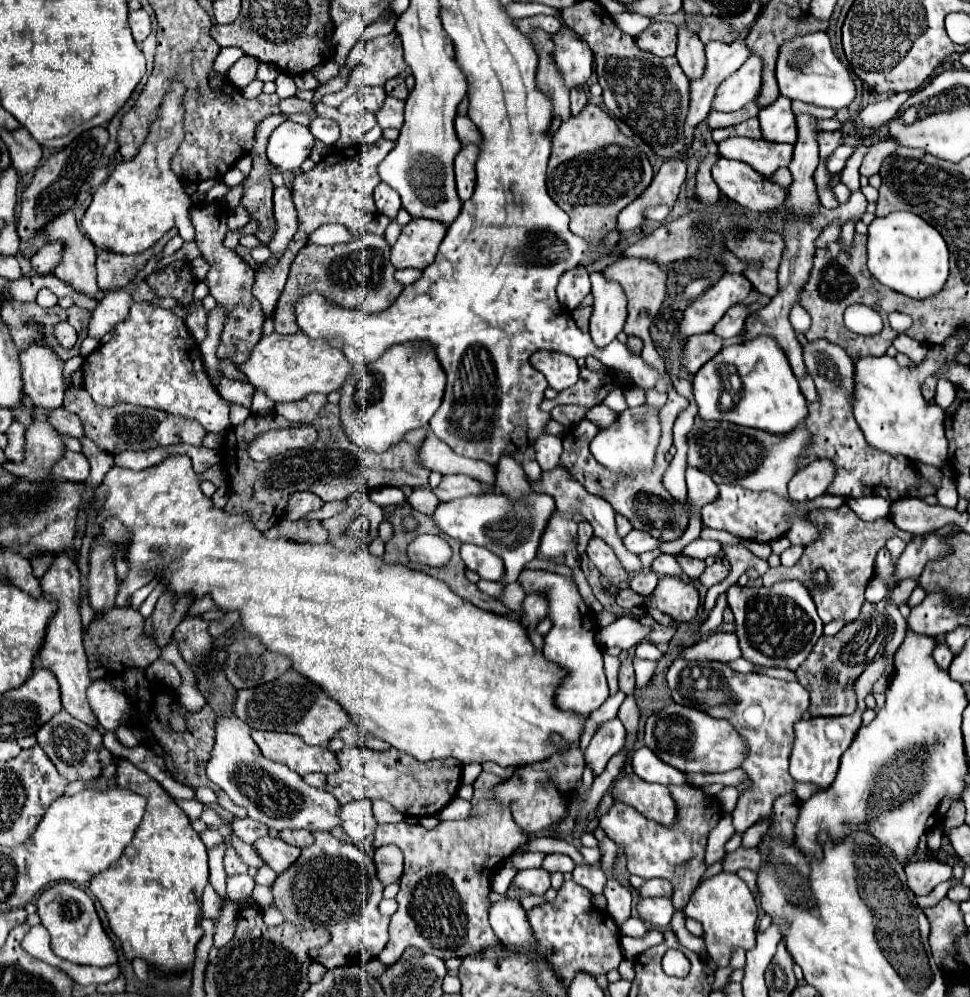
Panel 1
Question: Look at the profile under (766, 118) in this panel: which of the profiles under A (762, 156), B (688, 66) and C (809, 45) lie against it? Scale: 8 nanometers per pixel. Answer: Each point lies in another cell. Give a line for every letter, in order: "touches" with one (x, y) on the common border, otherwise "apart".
A: touches (776, 142)
B: apart
C: touches (785, 97)

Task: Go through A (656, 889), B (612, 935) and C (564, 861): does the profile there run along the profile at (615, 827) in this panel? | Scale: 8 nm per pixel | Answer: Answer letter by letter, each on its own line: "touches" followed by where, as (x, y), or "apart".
A: touches (666, 880)
B: apart
C: apart

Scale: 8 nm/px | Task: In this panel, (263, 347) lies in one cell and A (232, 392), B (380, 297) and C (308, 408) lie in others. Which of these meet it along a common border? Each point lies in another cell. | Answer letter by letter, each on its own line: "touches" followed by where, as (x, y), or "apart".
A: touches (250, 383)
B: touches (286, 334)
C: touches (302, 398)

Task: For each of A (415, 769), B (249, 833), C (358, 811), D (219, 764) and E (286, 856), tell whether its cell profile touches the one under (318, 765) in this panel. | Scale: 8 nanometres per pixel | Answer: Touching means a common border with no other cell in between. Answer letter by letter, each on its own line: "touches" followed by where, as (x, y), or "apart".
A: touches (338, 765)
B: apart
C: apart
D: touches (269, 758)
E: apart

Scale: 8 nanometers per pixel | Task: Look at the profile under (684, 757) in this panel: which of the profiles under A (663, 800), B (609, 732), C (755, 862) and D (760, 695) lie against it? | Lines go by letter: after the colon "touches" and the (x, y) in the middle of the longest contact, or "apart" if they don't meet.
A: apart
B: apart
C: apart
D: touches (718, 718)

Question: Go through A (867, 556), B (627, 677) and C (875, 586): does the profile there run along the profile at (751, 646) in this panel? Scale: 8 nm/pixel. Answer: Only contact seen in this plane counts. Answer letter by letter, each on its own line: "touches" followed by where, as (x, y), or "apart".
A: touches (806, 586)
B: apart
C: apart

